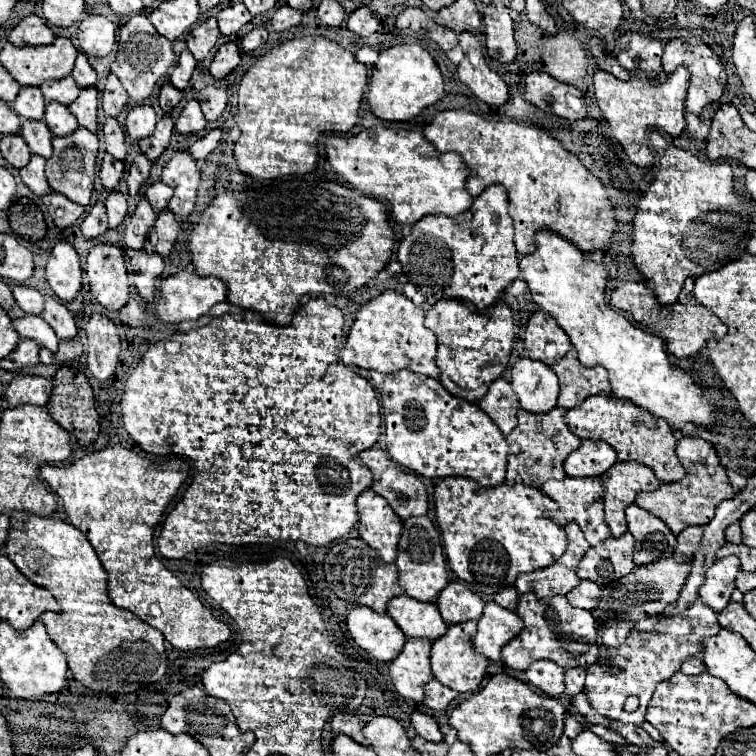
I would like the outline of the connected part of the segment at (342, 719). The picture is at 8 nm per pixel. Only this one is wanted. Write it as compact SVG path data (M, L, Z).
M348 712L348 714L334 714L334 716L332 716L332 734L334 734L334 736L346 734L346 736L350 736L352 740L356 740L358 744L368 746L368 740L364 738L362 728L364 728L364 722L358 718L358 714Z

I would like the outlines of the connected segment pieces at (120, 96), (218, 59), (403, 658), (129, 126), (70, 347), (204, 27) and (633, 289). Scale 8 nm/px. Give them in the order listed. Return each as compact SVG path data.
M110 74L108 80L106 80L106 86L104 86L104 92L102 92L102 108L104 108L104 114L106 116L118 116L126 106L128 106L128 94L124 92L120 80Z
M226 42L218 48L212 64L210 64L210 74L214 78L224 78L228 76L240 62L240 50L234 42Z
M408 638L404 650L390 662L390 680L402 698L422 702L422 688L432 678L430 648L430 640Z
M148 104L134 106L134 108L130 108L130 112L126 116L126 132L134 140L140 140L154 132L156 122L158 122L158 114L152 106L148 106Z
M80 338L60 340L58 352L50 352L46 348L40 350L40 362L44 362L44 364L64 364L68 360L78 358L80 354L82 354L82 342L80 342Z
M214 18L204 20L200 26L196 26L188 34L186 46L188 46L188 50L194 54L194 58L198 62L202 62L208 56L208 52L214 48L214 44L218 40L218 34L220 34L220 30L218 30L218 24L216 24Z
M628 282L620 288L616 288L610 296L610 304L618 310L624 310L624 312L630 312L634 316L636 322L644 324L652 334L664 338L666 342L666 348L668 352L678 358L678 360L684 360L692 354L696 354L702 346L706 346L706 342L714 336L724 336L726 334L726 326L724 322L712 314L708 308L704 306L698 306L698 304L670 304L670 306L662 306L654 292L650 288L646 288L644 284L636 284L636 282Z

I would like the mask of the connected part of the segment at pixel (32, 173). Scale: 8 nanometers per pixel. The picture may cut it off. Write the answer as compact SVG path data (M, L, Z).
M32 154L30 162L28 162L24 168L20 168L20 178L22 178L22 182L24 182L34 194L38 194L38 196L42 196L44 192L50 190L48 180L46 180L46 176L44 176L44 164L46 164L46 160L44 160L42 156Z

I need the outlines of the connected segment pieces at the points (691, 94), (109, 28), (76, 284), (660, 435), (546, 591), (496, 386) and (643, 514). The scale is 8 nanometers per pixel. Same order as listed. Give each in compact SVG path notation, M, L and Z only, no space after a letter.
M674 38L674 40L668 40L666 46L664 46L662 68L666 74L670 74L678 66L686 66L688 72L690 72L690 88L688 88L688 96L686 96L686 110L700 116L702 108L710 102L716 102L724 92L727 83L724 65L720 62L720 58L712 52L712 48L706 46L702 40L698 42L696 38L688 38L688 40L686 38Z
M100 14L84 18L76 34L82 52L88 56L108 56L116 46L116 24Z
M68 240L56 242L46 264L46 280L62 302L74 300L82 286L80 258Z
M596 394L588 396L580 406L568 410L566 422L570 424L570 430L582 440L608 442L616 450L618 460L638 460L650 466L660 482L676 482L686 474L674 454L676 438L672 436L672 428L668 428L666 420L652 416L646 408L640 408L632 402L614 396Z
M576 522L566 524L564 530L568 534L566 552L548 568L520 574L514 582L514 588L518 590L518 594L532 592L536 594L536 598L546 598L546 596L566 594L570 592L570 588L574 588L576 582L580 582L580 578L576 576L576 566L584 556L584 552L590 548L590 544L586 542Z
M494 380L488 388L488 394L478 402L478 406L494 420L494 424L502 430L504 436L508 436L516 428L516 412L520 404L508 380Z
M630 504L626 508L626 518L628 532L636 540L636 564L648 564L652 560L674 556L676 536L672 534L672 530L666 528L664 522L660 522L660 518L652 516L636 504Z

